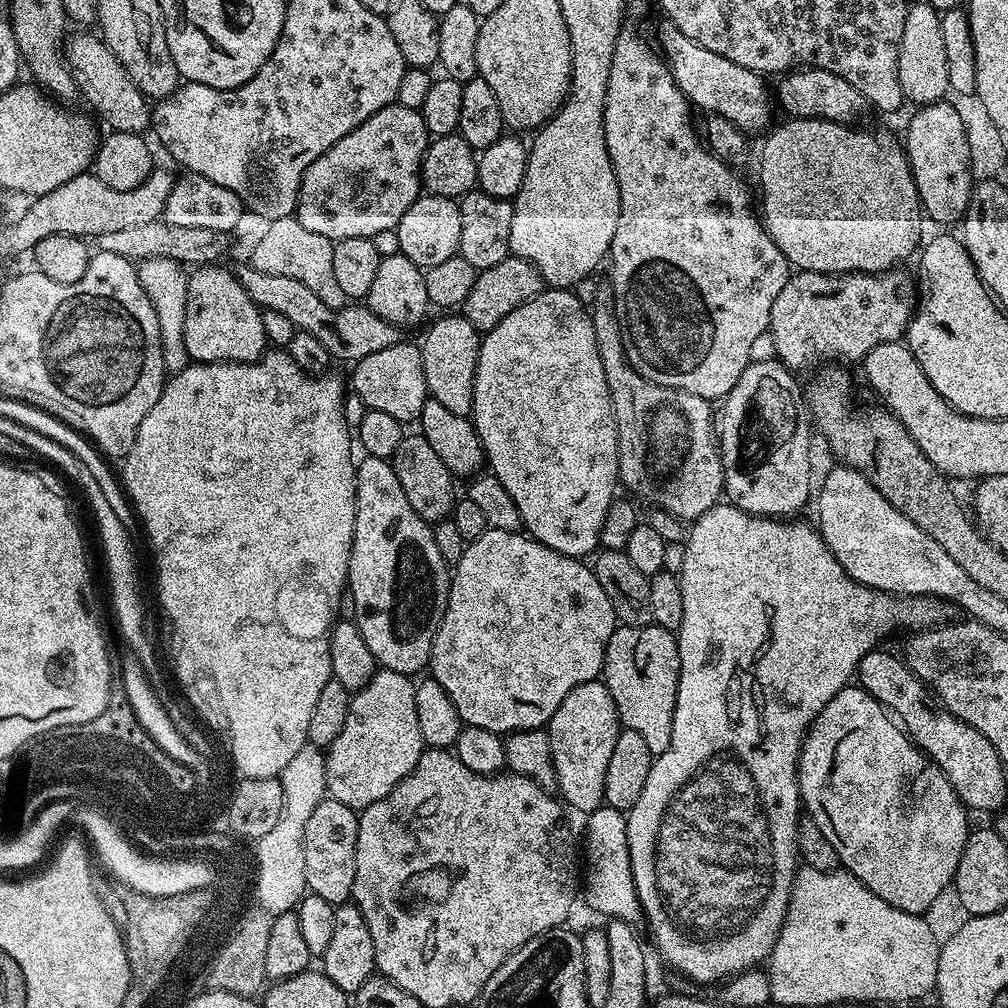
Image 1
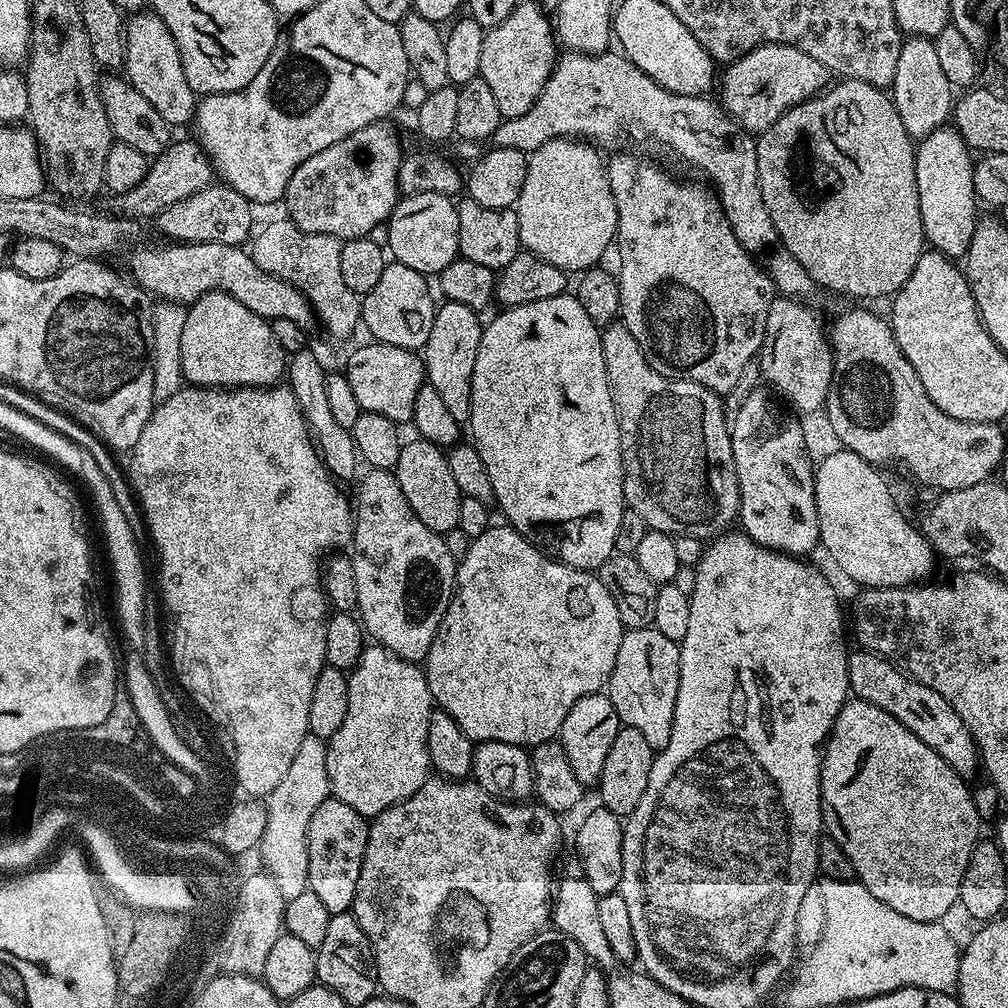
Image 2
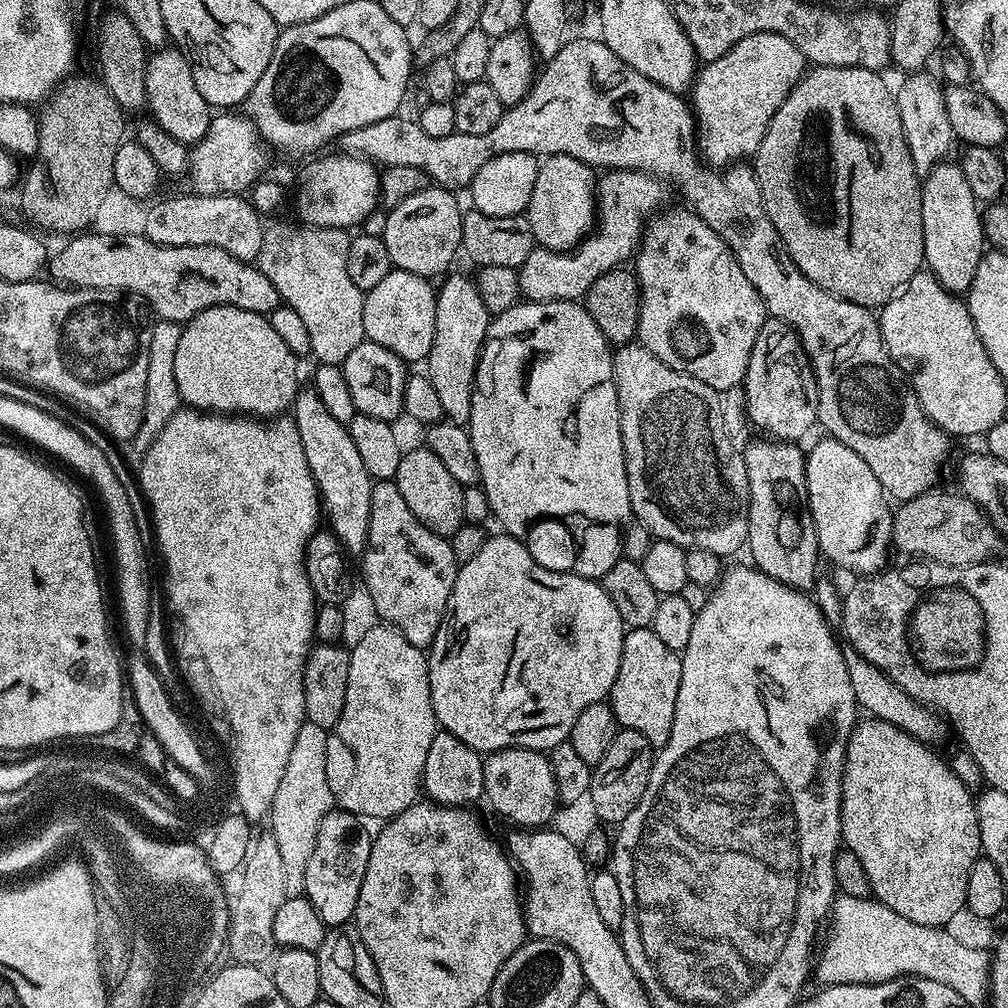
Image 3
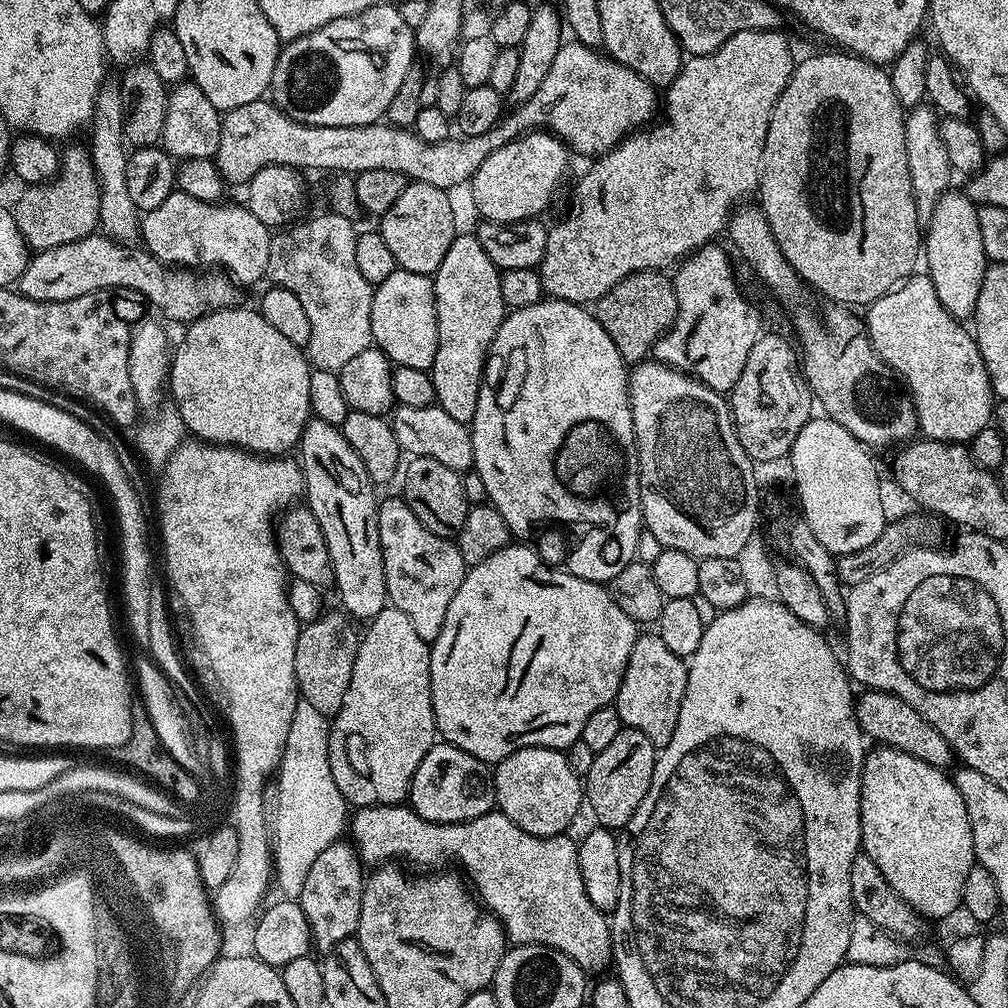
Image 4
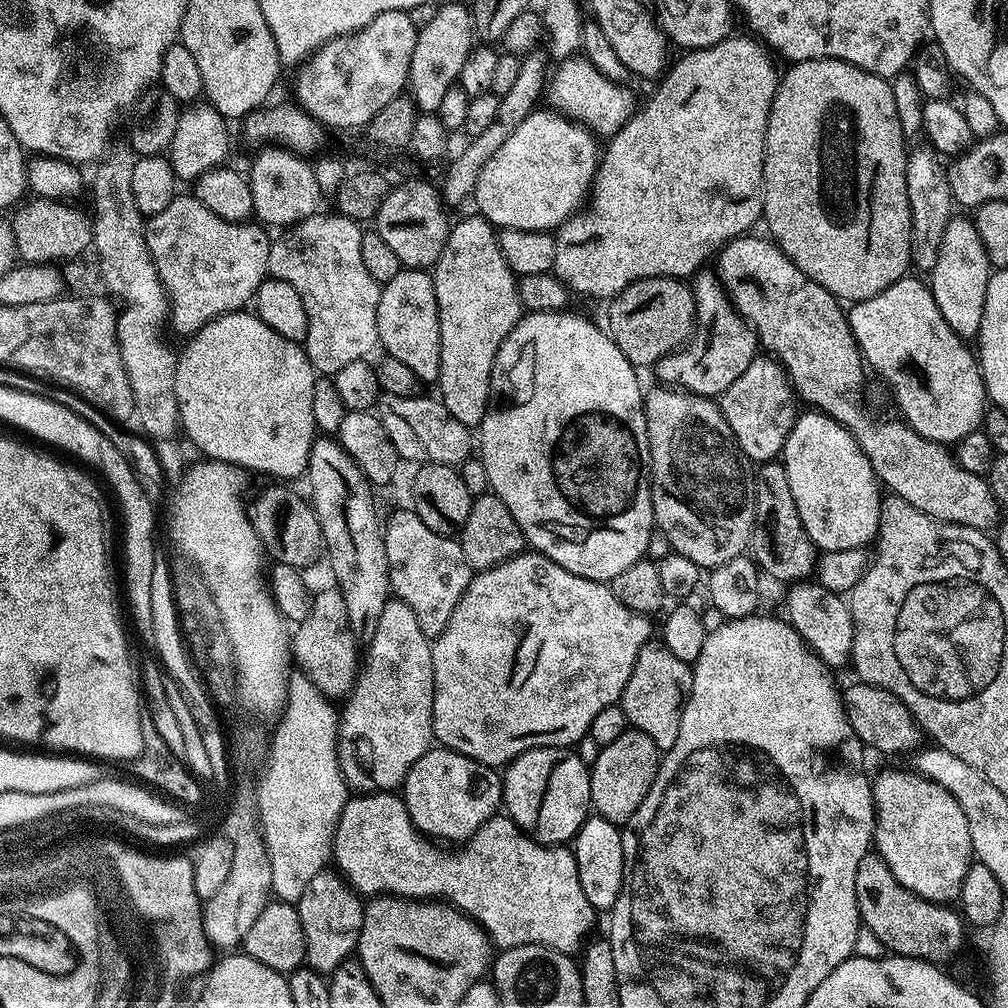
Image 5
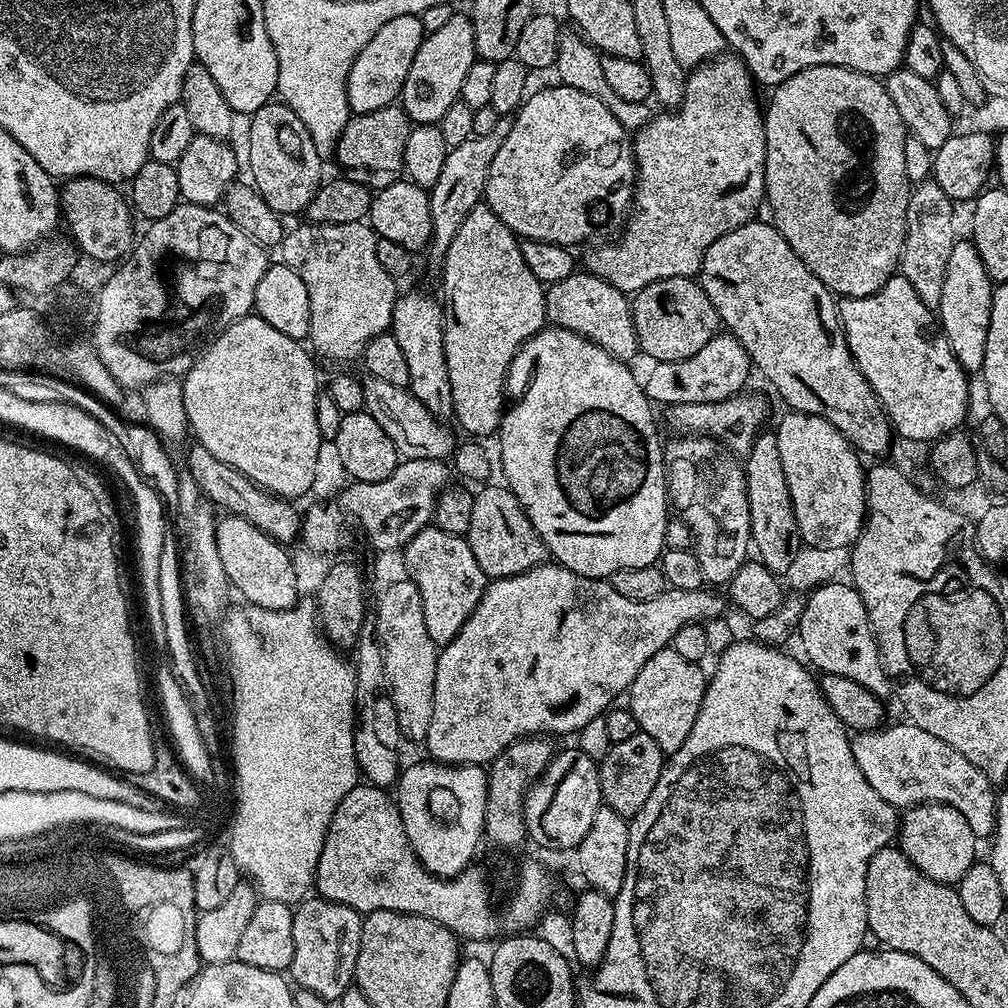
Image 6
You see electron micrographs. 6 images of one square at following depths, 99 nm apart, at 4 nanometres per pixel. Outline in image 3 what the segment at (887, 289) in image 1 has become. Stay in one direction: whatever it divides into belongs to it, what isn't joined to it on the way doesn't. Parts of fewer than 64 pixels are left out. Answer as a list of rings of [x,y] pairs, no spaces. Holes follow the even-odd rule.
[[[765,319],[762,330],[758,330],[758,338],[754,342],[754,350],[750,354],[750,366],[744,375],[742,385],[744,391],[744,408],[748,411],[748,420],[760,432],[769,432],[776,442],[800,442],[803,436],[817,423],[818,386],[816,372],[808,356],[804,353],[798,334],[786,322]]]

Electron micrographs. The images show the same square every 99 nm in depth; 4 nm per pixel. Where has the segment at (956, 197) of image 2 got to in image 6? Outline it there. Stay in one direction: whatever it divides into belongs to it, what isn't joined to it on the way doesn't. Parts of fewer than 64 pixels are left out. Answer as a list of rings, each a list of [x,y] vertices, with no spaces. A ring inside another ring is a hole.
[[[957,239],[946,265],[945,282],[938,305],[938,324],[950,342],[950,350],[954,350],[954,358],[958,358],[969,374],[979,373],[984,366],[993,291],[994,281],[986,274],[986,266],[982,266],[982,258],[978,258],[978,250],[972,245],[971,239]]]

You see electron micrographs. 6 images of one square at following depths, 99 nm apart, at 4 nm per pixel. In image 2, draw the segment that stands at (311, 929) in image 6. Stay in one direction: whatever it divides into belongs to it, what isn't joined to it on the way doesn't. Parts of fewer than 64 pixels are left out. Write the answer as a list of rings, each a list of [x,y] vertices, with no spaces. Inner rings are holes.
[[[329,798],[314,810],[308,831],[308,891],[318,898],[333,914],[347,912],[358,890],[358,874],[366,854],[369,821],[358,810],[350,810],[346,802]]]

